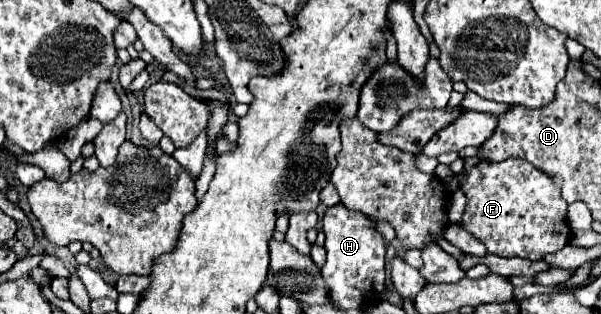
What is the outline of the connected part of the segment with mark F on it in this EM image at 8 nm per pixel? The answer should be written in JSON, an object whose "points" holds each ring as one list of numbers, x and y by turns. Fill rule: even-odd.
{"points":[[524,159,474,165,462,191,468,197,462,227,478,237,488,253,538,261,546,253,560,251,570,239,566,201,558,195,552,179]]}

